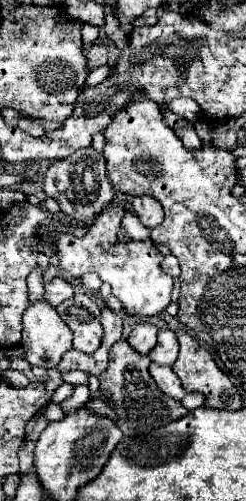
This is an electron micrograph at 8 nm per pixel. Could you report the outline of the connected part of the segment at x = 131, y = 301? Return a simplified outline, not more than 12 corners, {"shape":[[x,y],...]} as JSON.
{"shape":[[111,204],[83,238],[45,232],[59,268],[95,272],[125,312],[157,316],[173,278],[153,240],[133,240]]}

